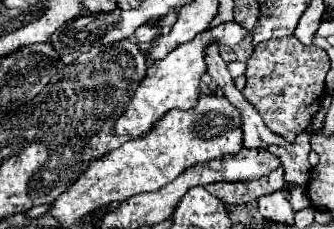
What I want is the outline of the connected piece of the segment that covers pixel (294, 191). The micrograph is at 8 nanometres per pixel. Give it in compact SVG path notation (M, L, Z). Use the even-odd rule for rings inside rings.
M292 187L288 191L288 195L290 195L290 205L292 205L294 211L302 211L302 209L306 209L310 205L306 187Z

